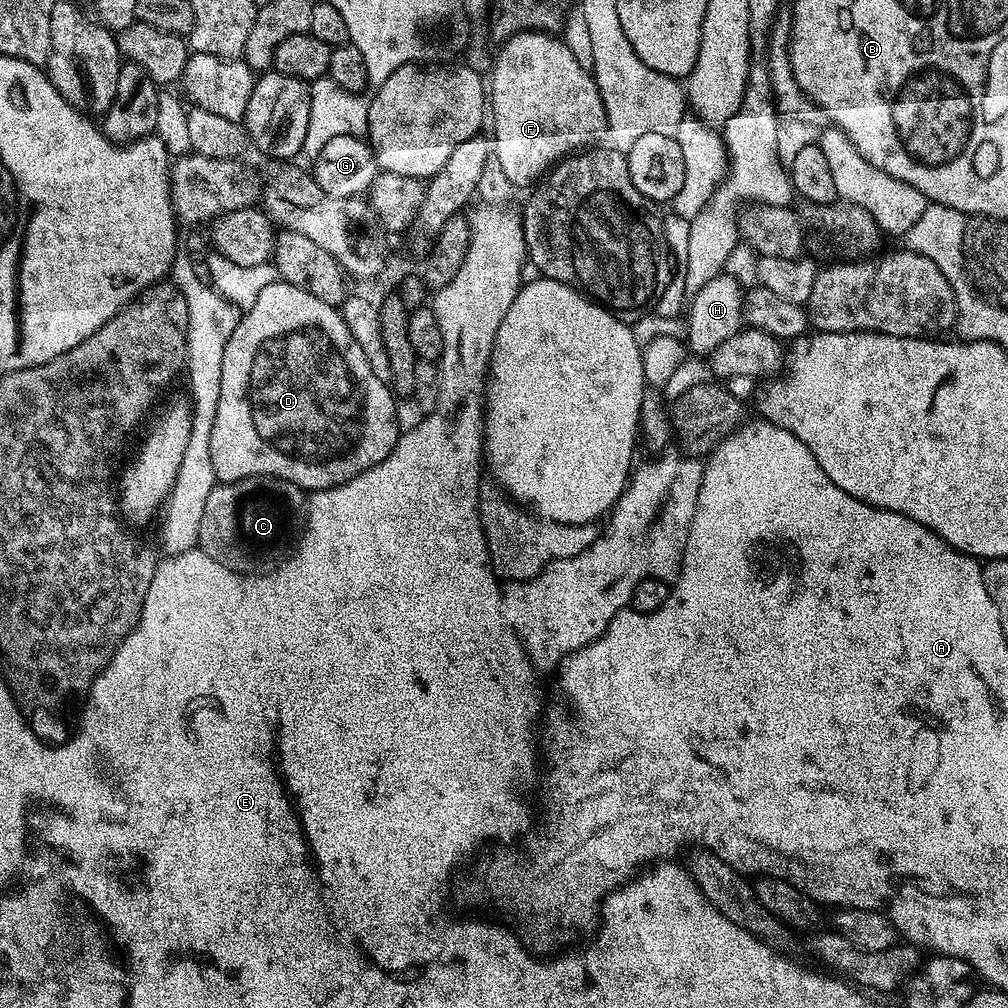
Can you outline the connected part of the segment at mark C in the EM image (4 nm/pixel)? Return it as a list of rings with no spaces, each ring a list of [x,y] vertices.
[[[251,476],[246,478],[246,481],[248,484],[244,484],[241,480],[220,482],[217,483],[214,490],[210,490],[210,498],[206,498],[206,507],[202,510],[202,526],[200,527],[200,543],[198,547],[201,552],[210,554],[210,558],[214,558],[214,562],[222,562],[222,566],[226,566],[231,572],[259,574],[269,571],[289,551],[294,538],[299,537],[306,519],[306,492],[305,489],[300,488],[297,484],[286,482],[280,476]]]

